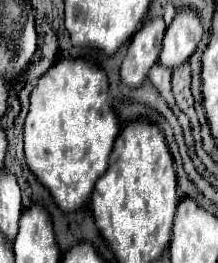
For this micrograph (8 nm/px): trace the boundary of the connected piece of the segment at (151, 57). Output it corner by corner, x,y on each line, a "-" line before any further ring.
156,17
146,21
142,29
132,37
128,53
120,67
120,79
124,85
140,87
142,81
148,77
148,71
158,61
164,31
164,19

